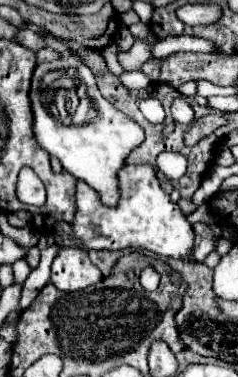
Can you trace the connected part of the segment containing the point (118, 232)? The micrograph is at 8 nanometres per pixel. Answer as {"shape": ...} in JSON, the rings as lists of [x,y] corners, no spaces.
{"shape":[[[124,165],[118,171],[118,191],[118,205],[108,207],[100,203],[100,195],[90,185],[80,179],[76,181],[76,215],[70,225],[74,237],[82,239],[86,249],[144,249],[174,259],[190,259],[190,249],[194,245],[192,225],[186,221],[178,205],[160,189],[154,167]]]}

